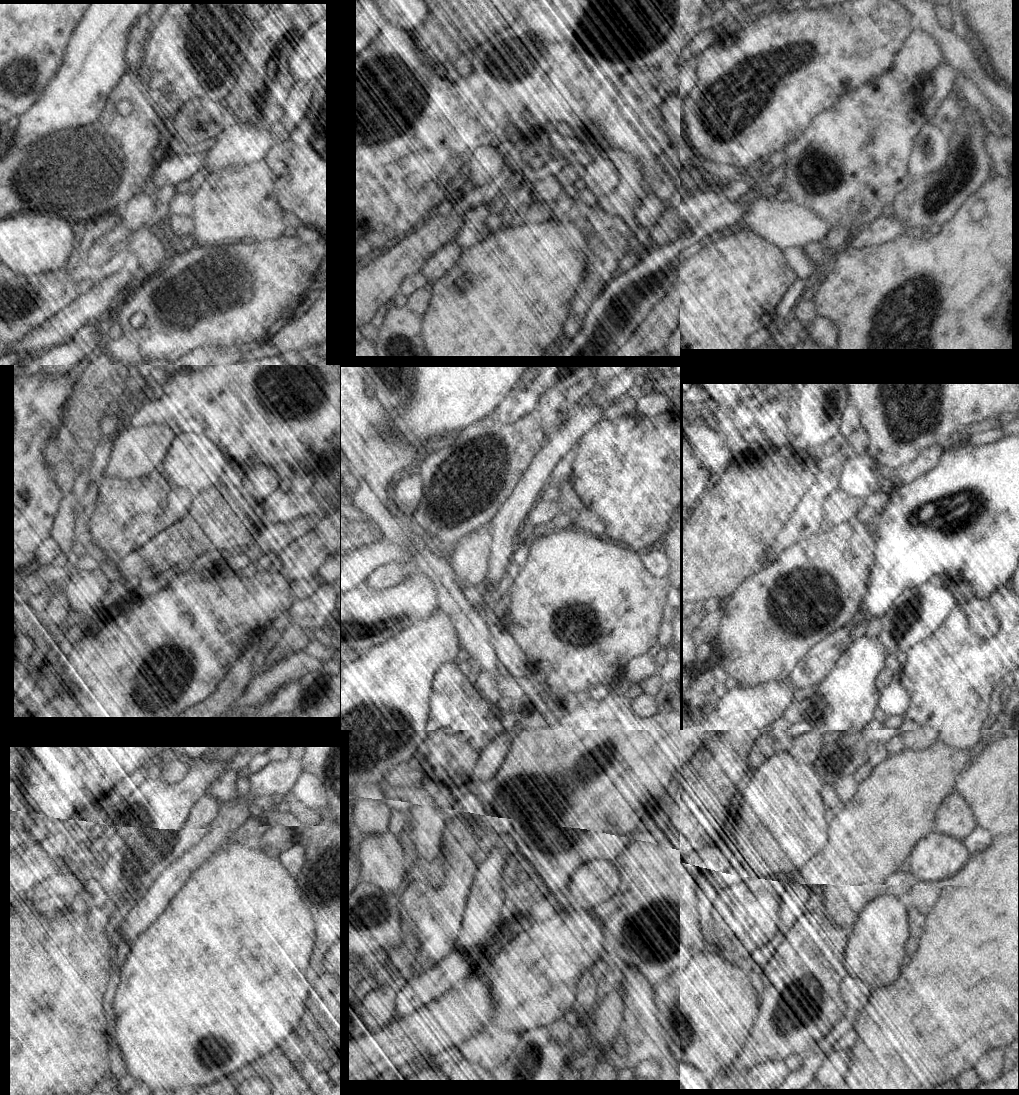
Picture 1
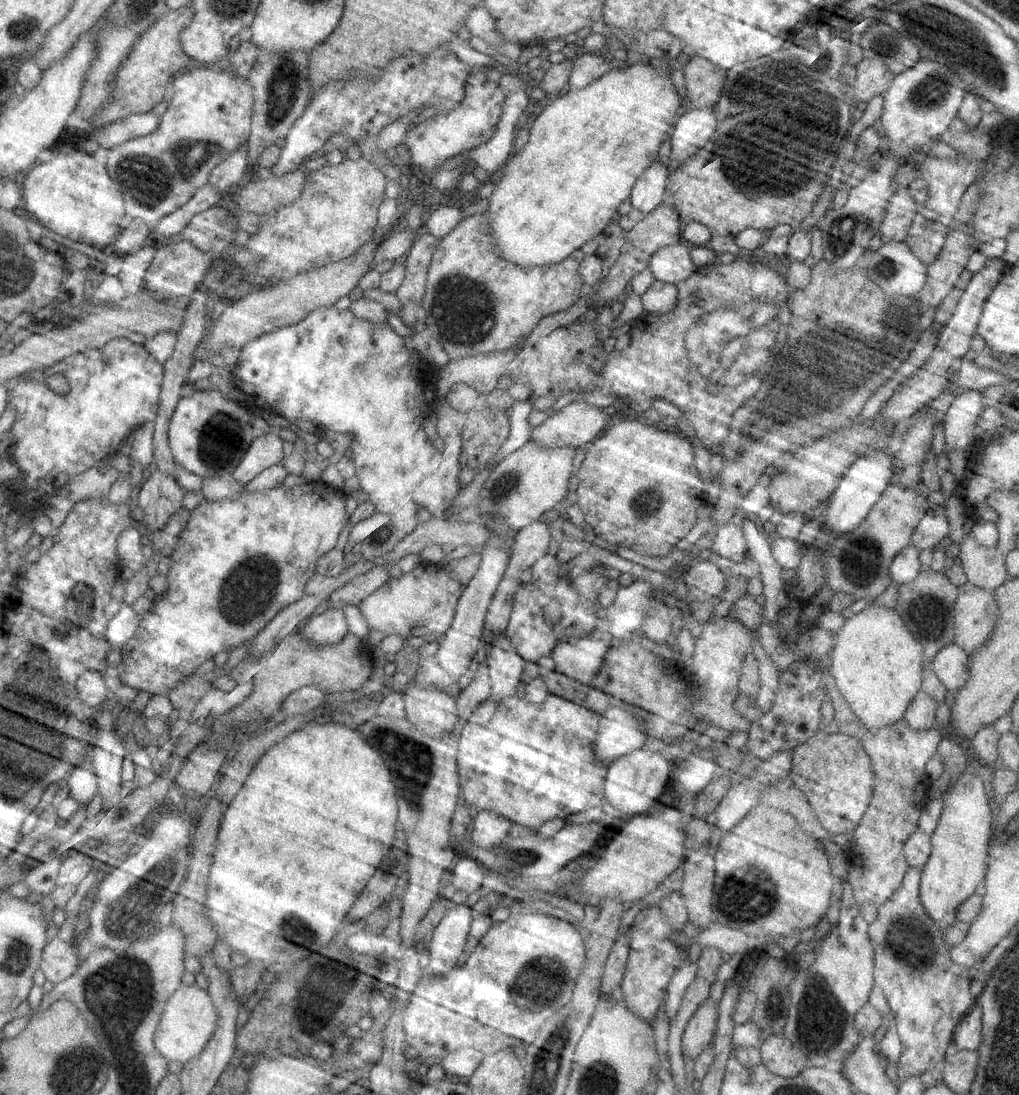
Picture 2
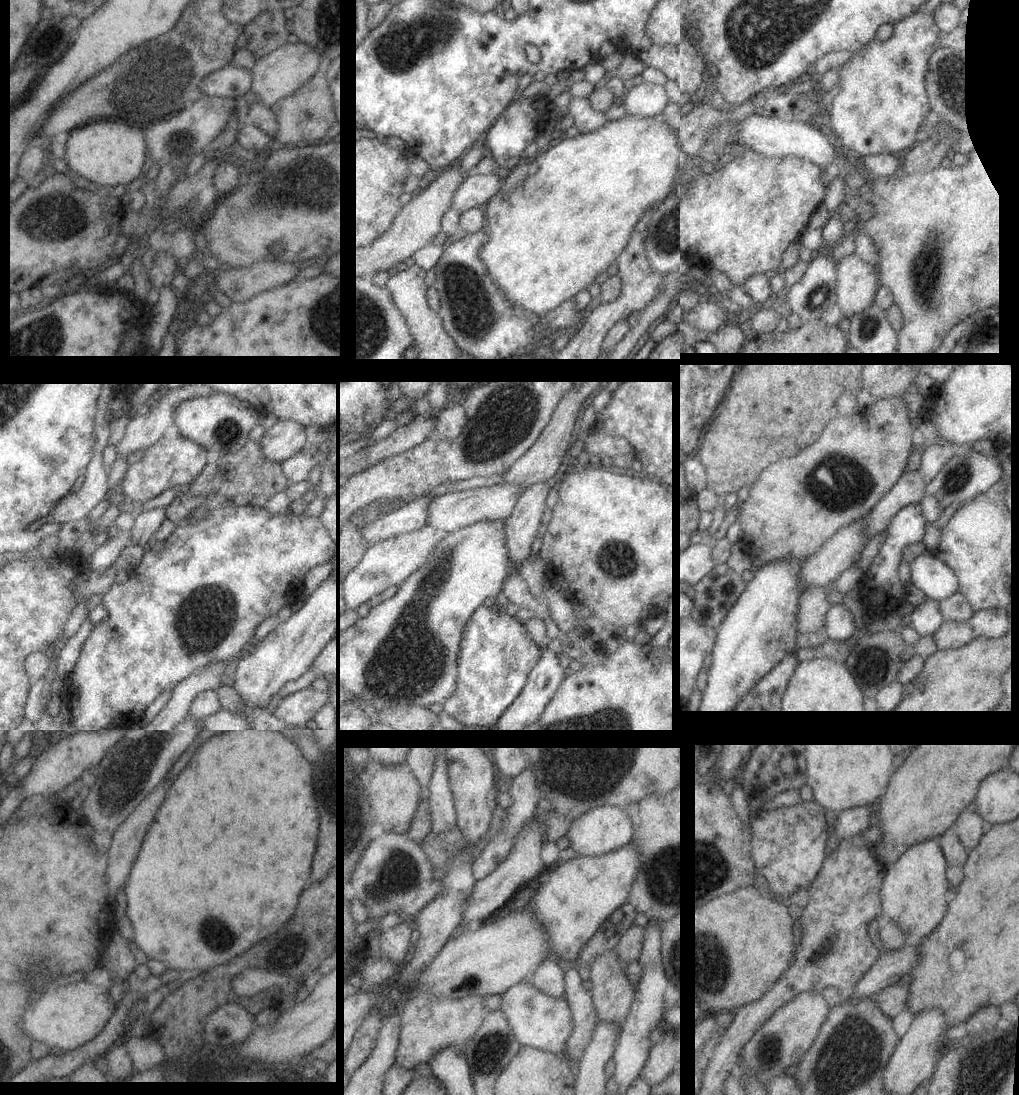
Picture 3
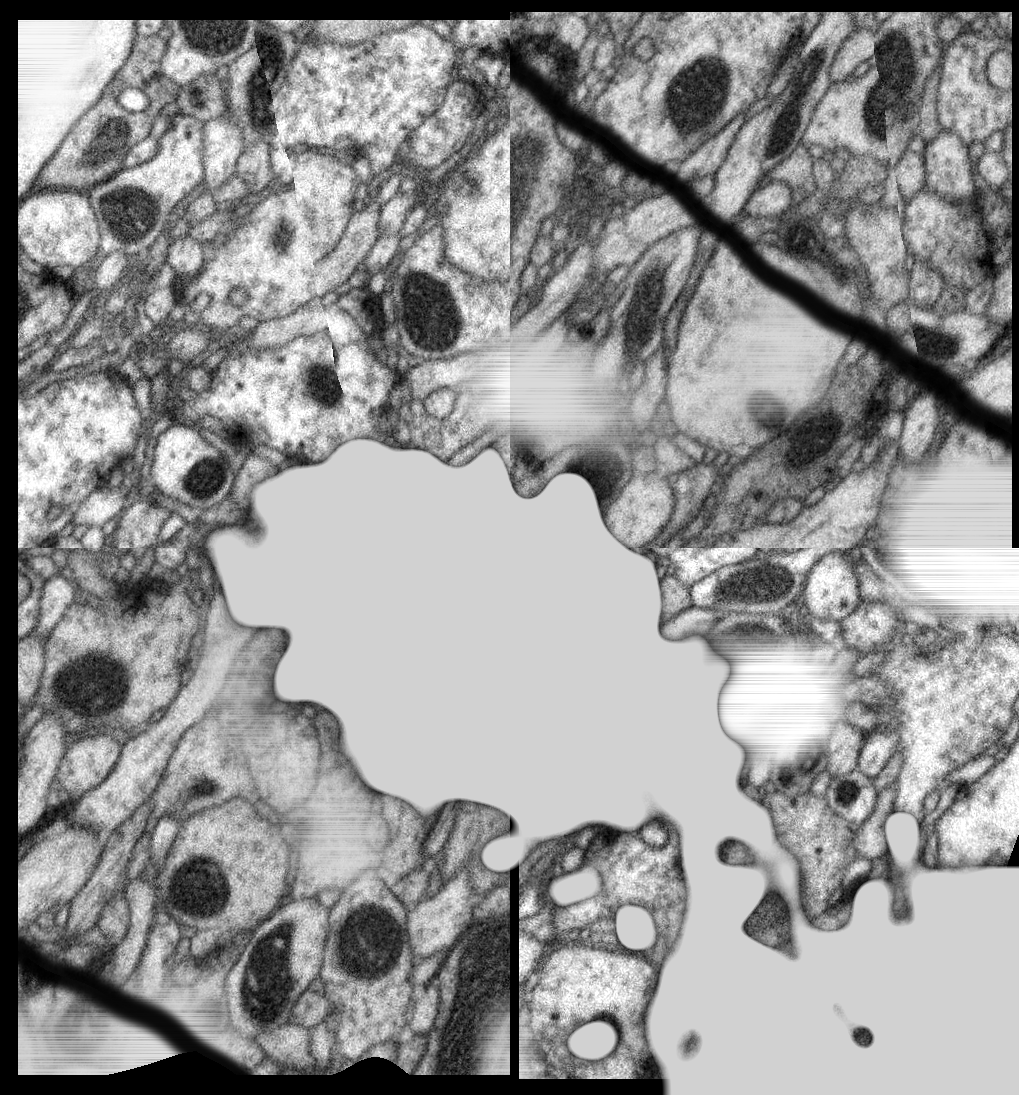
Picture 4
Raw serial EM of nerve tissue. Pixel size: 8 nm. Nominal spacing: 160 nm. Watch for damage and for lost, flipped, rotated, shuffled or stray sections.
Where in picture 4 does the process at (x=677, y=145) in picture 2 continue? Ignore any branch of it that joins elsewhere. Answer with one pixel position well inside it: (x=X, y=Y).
(x=695, y=622)

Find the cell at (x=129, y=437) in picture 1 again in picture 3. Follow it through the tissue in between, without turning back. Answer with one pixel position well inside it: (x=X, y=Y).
(x=144, y=431)

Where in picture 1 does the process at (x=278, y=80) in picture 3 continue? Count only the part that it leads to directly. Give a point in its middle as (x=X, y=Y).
(x=246, y=143)

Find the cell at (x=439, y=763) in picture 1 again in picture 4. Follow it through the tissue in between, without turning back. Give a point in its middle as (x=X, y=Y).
(x=966, y=103)

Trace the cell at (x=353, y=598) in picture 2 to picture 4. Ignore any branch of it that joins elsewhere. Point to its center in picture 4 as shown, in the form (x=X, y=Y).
(x=863, y=44)

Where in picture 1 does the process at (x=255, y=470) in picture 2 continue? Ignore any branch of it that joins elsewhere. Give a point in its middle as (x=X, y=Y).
(x=262, y=482)

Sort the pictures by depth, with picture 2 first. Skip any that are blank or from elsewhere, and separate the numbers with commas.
2, 4, 3, 1

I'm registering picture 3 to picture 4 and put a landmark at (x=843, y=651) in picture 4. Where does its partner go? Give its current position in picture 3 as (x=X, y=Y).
(x=878, y=179)

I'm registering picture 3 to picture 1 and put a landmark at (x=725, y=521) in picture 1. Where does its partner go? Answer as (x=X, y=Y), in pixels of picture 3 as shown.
(x=759, y=402)

